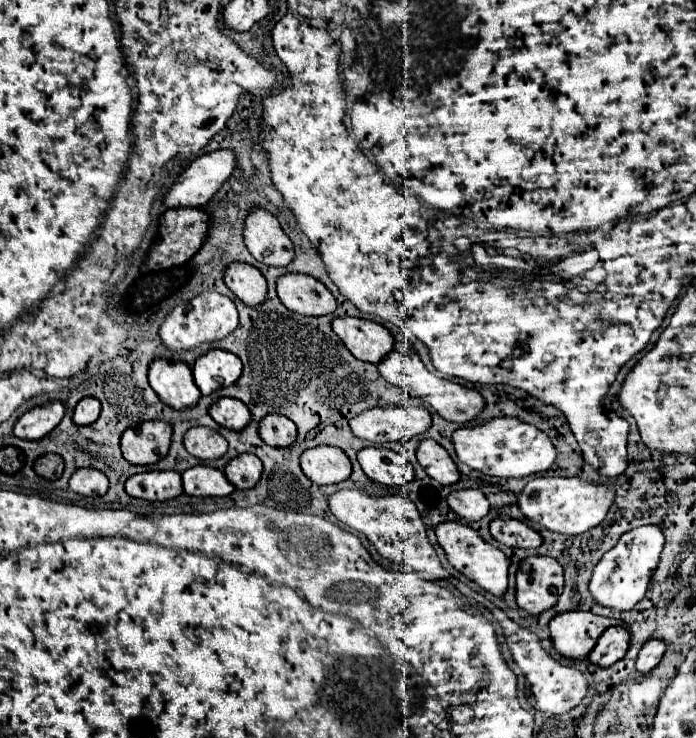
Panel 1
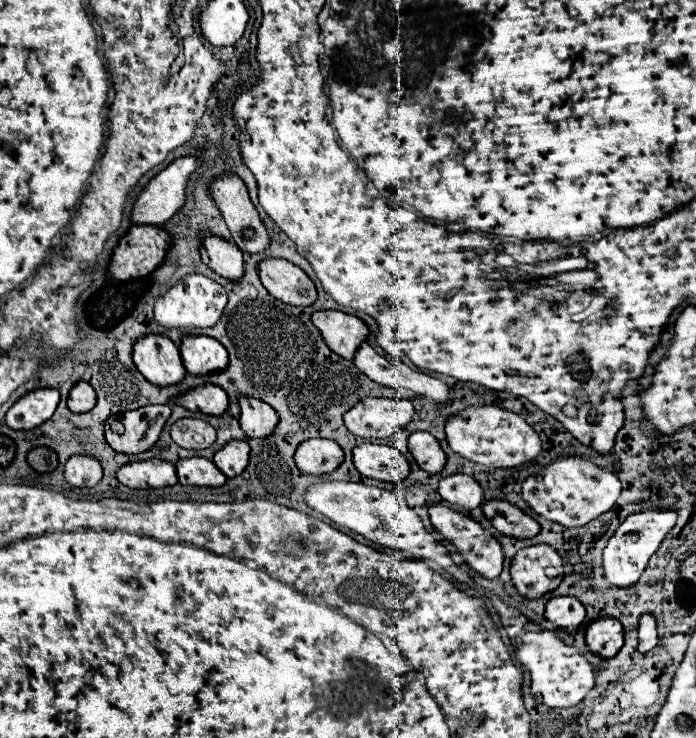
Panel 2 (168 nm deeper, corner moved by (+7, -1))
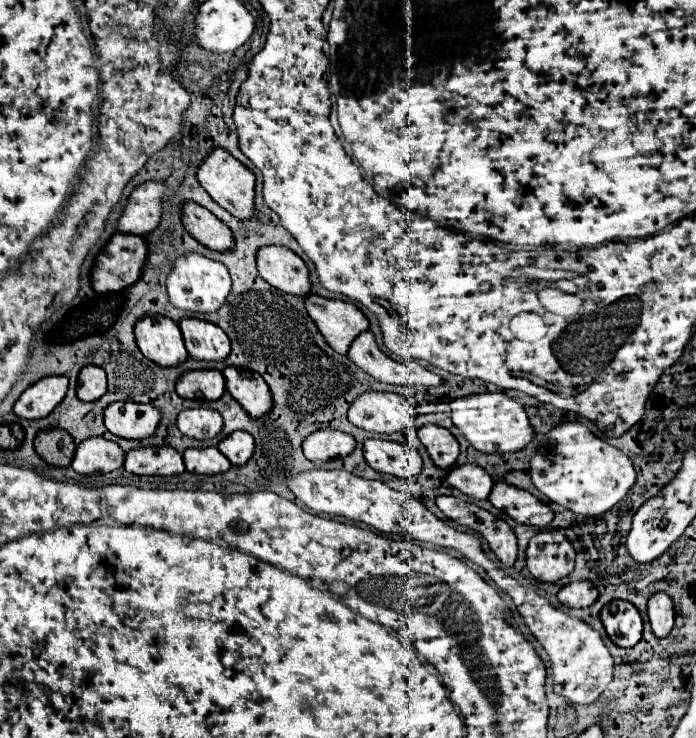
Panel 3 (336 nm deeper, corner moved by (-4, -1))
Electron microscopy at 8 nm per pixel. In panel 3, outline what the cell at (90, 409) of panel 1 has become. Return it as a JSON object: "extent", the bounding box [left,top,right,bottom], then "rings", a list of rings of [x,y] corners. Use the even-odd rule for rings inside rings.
{"extent":[78,366,106,402],"rings":[[[84,366],[78,374],[78,398],[92,402],[106,392],[106,372],[100,366]]]}

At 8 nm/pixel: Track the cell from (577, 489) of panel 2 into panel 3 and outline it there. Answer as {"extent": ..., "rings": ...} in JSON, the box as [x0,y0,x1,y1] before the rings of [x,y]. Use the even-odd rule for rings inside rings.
{"extent":[530,422,636,516],"rings":[[[562,422],[548,432],[548,446],[530,458],[530,476],[534,486],[552,502],[582,516],[598,516],[618,504],[636,480],[636,470],[622,450],[600,440],[580,422]]]}

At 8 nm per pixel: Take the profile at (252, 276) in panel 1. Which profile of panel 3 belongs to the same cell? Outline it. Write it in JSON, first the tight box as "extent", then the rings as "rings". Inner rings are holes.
{"extent":[182,200,234,252],"rings":[[[188,200],[184,204],[182,220],[184,220],[184,228],[200,244],[204,244],[212,250],[218,250],[218,252],[230,250],[234,246],[230,228],[226,224],[222,224],[212,212],[208,212],[206,208],[200,208],[200,204]]]}

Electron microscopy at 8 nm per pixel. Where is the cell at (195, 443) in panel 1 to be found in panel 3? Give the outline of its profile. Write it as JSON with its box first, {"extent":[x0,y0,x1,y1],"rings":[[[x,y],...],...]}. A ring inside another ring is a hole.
{"extent":[176,408,222,440],"rings":[[[188,408],[178,414],[176,424],[182,434],[196,440],[208,440],[222,430],[222,416],[212,408]]]}

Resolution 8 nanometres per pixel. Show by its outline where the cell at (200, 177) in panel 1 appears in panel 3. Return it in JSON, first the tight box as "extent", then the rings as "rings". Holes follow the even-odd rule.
{"extent":[118,182,166,236],"rings":[[[144,182],[136,186],[122,210],[122,216],[118,218],[118,232],[136,236],[152,232],[160,222],[164,194],[166,186],[160,182]]]}

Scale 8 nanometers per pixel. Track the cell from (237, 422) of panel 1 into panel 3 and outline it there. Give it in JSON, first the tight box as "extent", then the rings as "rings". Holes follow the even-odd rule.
{"extent":[176,370,224,400],"rings":[[[190,370],[176,382],[176,392],[182,398],[198,400],[200,392],[206,400],[218,400],[224,394],[224,376],[214,370]]]}

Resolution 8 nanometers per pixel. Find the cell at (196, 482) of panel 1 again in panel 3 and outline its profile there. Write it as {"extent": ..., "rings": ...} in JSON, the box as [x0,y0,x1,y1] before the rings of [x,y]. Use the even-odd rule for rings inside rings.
{"extent":[182,448,230,474],"rings":[[[186,448],[182,458],[186,470],[196,474],[218,474],[230,468],[230,462],[222,456],[222,452],[218,452],[218,448]]]}

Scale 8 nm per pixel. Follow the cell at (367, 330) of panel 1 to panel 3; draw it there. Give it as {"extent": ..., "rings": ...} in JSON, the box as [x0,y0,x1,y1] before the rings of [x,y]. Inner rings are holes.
{"extent":[304,294,368,354],"rings":[[[308,294],[304,298],[306,312],[314,320],[316,328],[324,340],[338,352],[346,354],[352,340],[368,330],[366,316],[352,304],[344,300],[330,300],[318,294]]]}

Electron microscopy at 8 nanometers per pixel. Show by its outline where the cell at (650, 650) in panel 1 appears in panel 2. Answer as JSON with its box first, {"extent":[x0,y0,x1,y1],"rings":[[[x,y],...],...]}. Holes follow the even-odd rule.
{"extent":[639,614,657,654],"rings":[[[651,614],[641,616],[639,620],[639,652],[647,654],[657,646],[657,626]]]}

